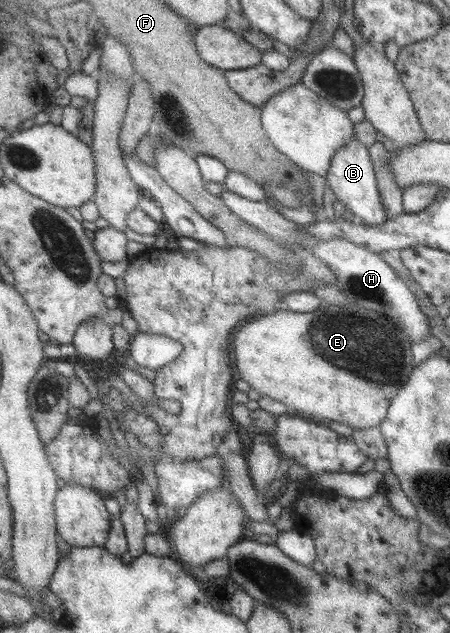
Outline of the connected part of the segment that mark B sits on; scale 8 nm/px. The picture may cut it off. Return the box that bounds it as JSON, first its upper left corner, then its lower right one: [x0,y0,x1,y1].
[326,136,387,226]

